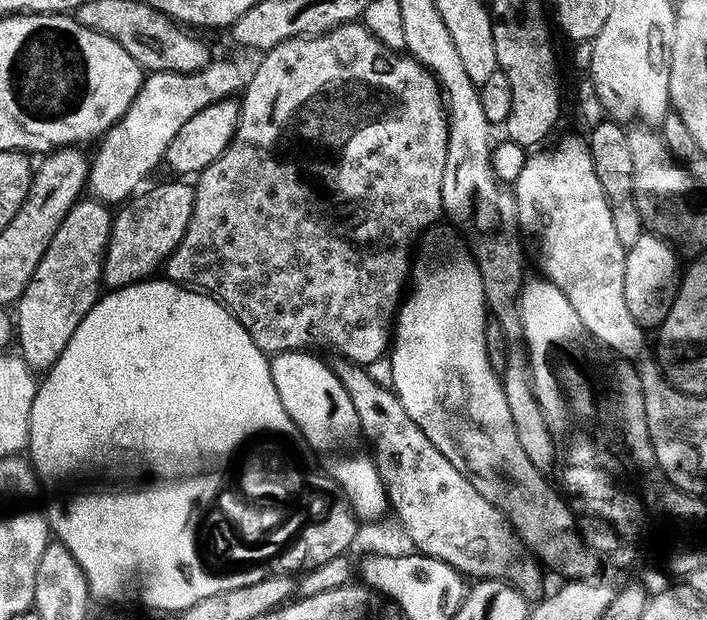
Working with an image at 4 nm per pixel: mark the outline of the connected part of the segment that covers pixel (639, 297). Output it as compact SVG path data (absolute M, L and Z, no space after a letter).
M647 230L642 238L638 238L638 242L634 242L634 246L625 251L622 291L626 298L626 307L634 322L638 322L638 326L645 330L659 330L666 322L666 314L670 314L670 306L674 306L674 298L682 279L679 259L681 257L676 249L667 240Z

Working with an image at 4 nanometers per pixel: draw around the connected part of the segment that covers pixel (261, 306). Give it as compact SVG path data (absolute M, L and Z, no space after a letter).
M362 22L340 24L319 36L296 36L293 40L283 40L261 56L264 57L260 65L243 85L240 117L230 146L226 146L223 154L214 158L214 162L210 162L210 166L203 168L195 177L194 214L190 214L190 226L186 226L182 242L178 242L167 258L167 279L173 284L182 284L185 288L194 288L213 296L266 354L299 352L311 349L311 344L321 344L336 352L332 354L337 357L366 366L389 351L402 293L410 280L414 249L429 231L427 228L436 219L441 219L444 210L442 170L446 168L448 114L440 86L435 76L413 56L401 54L378 42L378 38L374 38Z

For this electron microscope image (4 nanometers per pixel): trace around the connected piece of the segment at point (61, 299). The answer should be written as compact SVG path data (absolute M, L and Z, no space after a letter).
M95 198L87 199L78 199L66 218L62 218L62 226L54 230L54 238L50 238L38 270L34 270L26 290L14 305L14 340L20 343L18 353L36 374L47 373L62 358L66 342L74 338L74 330L82 326L82 318L90 314L102 295L104 248L110 238L113 213L109 205Z

